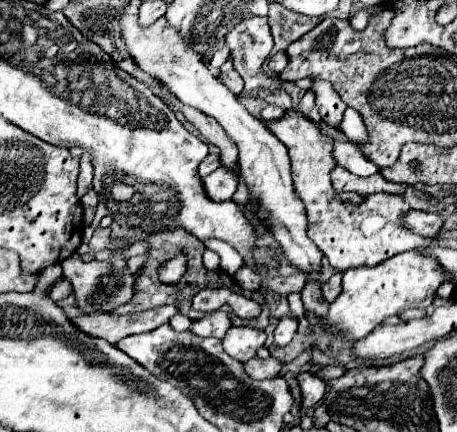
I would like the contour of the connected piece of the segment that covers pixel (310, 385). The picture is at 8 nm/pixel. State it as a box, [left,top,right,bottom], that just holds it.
[298,374,326,408]

